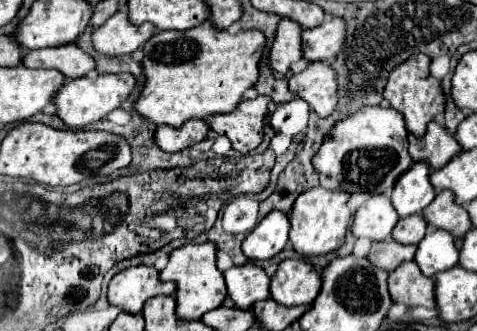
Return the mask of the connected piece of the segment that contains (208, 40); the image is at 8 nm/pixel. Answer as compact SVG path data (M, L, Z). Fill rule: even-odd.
M208 19L194 29L160 31L150 41L146 41L146 45L142 47L142 51L146 53L142 61L146 83L134 107L148 121L156 125L166 123L172 127L180 127L190 119L208 119L218 113L230 113L232 109L236 109L236 105L240 105L244 91L256 85L258 63L262 59L264 49L266 49L266 35L262 31L242 29L232 35L226 29L212 29L212 25L208 25Z

